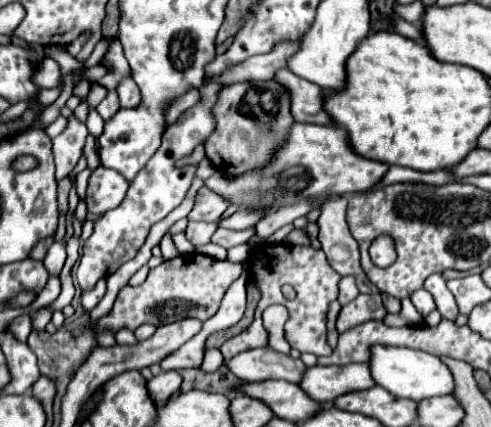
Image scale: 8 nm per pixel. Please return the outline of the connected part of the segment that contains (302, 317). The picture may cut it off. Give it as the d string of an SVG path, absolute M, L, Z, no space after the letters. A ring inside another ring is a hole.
M264 244L256 250L258 258L252 262L252 274L262 290L262 300L256 308L254 322L246 328L246 332L230 338L220 346L224 358L234 358L244 350L262 348L268 344L268 333L262 326L262 312L272 304L282 304L288 308L288 322L284 326L286 340L292 348L300 352L310 352L316 356L332 354L332 348L326 342L326 310L328 304L338 296L338 280L340 274L334 272L322 250L314 250L312 246L284 246L284 244ZM290 284L296 290L296 300L286 300L282 296L282 286Z

